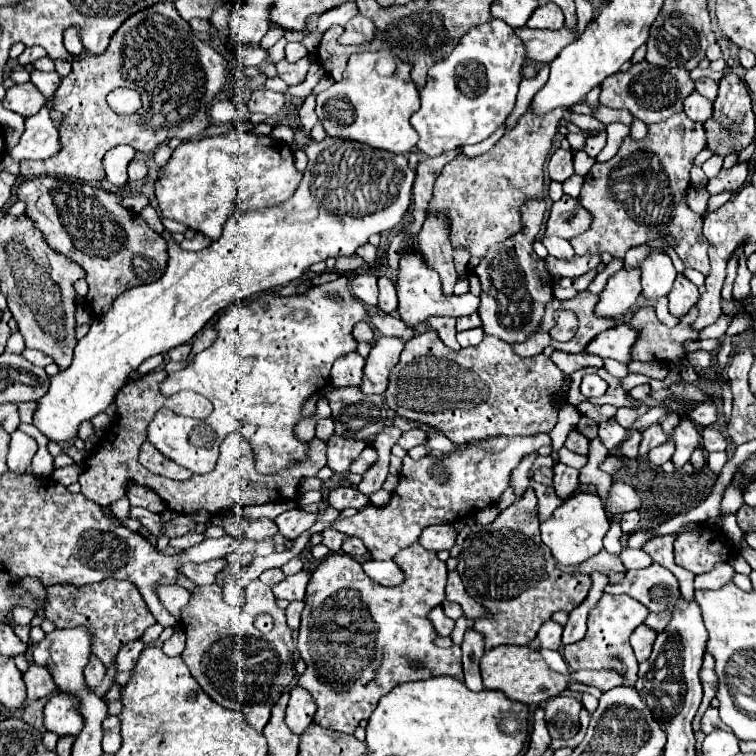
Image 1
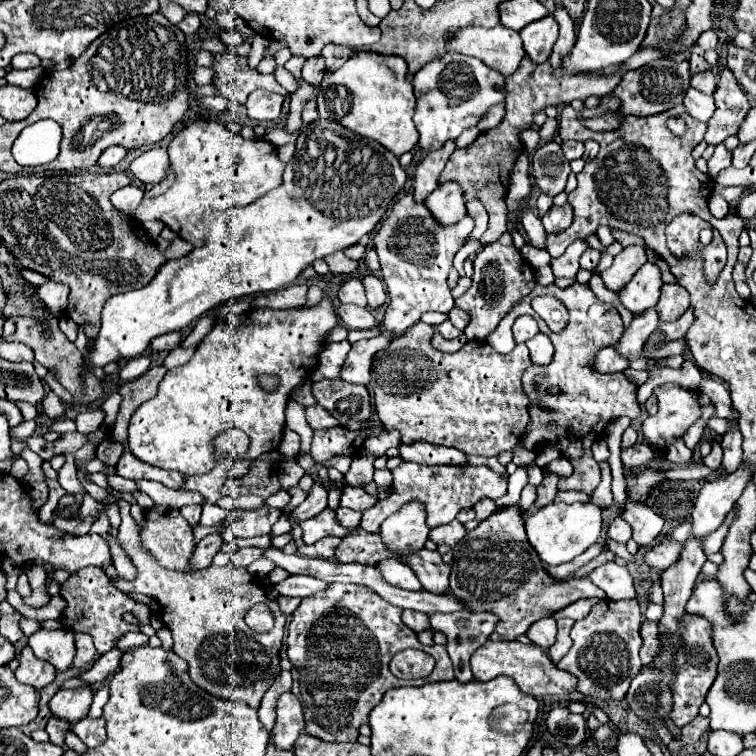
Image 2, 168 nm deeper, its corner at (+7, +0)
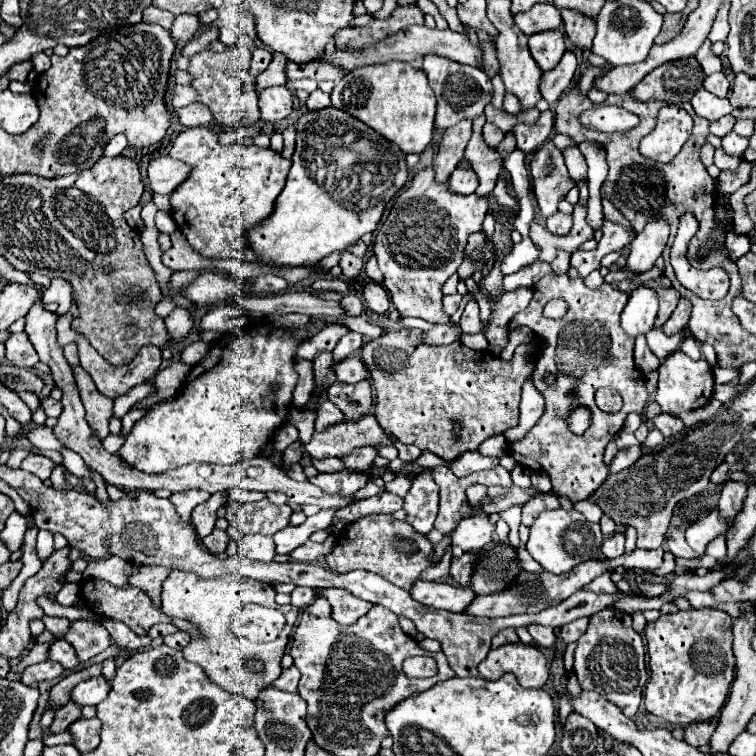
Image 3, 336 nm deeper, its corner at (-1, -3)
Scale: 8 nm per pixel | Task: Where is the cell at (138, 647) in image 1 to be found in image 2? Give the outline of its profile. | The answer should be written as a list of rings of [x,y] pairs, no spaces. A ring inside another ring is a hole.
[[[110,649],[108,653],[104,653],[104,655],[100,655],[98,657],[98,661],[90,667],[90,669],[86,669],[86,671],[82,671],[80,675],[78,675],[78,679],[82,679],[84,683],[104,683],[110,675],[114,675],[116,673],[116,669],[120,667],[120,659],[122,659],[122,651],[120,649]]]

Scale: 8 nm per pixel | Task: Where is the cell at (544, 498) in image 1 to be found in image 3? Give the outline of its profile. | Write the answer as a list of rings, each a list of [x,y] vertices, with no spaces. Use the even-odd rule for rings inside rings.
[[[582,500],[574,503],[574,508],[584,514],[586,520],[594,523],[599,523],[603,512],[600,507],[588,500]]]

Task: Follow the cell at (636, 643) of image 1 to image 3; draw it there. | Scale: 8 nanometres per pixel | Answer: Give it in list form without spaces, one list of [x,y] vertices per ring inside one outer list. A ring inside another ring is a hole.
[[[688,610],[664,614],[656,622],[646,624],[646,640],[650,654],[650,680],[646,684],[646,710],[660,716],[668,724],[688,726],[692,722],[706,722],[720,712],[734,680],[732,654],[732,618],[720,610]]]

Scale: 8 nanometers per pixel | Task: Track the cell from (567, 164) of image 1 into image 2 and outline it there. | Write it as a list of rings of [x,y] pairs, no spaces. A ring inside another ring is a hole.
[[[548,141],[540,145],[532,155],[532,179],[536,187],[550,197],[556,197],[564,191],[566,179],[570,173],[570,163],[564,159],[560,145]]]

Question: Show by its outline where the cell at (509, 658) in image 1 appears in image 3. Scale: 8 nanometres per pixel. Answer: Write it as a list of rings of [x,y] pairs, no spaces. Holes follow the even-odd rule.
[[[516,642],[516,644],[504,644],[504,646],[498,646],[498,648],[492,648],[488,652],[488,656],[478,664],[478,672],[482,678],[486,680],[498,680],[502,674],[506,672],[512,672],[520,686],[524,688],[544,688],[546,682],[548,682],[548,660],[546,656],[532,644],[522,644],[522,642]]]

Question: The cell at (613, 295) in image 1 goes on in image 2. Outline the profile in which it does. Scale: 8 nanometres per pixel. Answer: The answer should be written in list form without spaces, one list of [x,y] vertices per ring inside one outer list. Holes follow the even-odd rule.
[[[628,245],[622,249],[622,253],[618,253],[614,257],[612,267],[608,267],[600,277],[608,289],[620,291],[620,287],[624,287],[624,283],[628,283],[628,279],[632,279],[632,275],[646,261],[648,261],[648,257],[646,257],[644,245]]]

